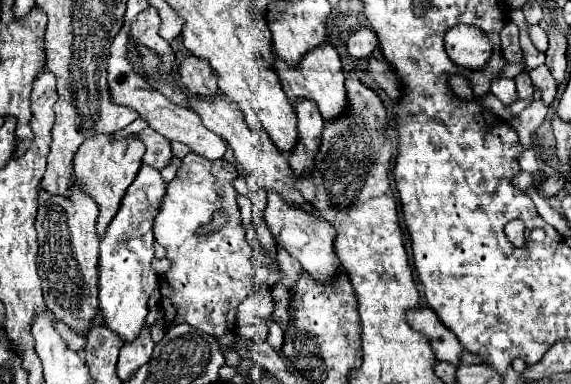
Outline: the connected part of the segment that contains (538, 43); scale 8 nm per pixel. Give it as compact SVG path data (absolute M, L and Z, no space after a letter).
M531 25L528 31L530 31L530 39L536 49L544 53L544 51L548 49L548 37L546 37L546 31L539 25Z

